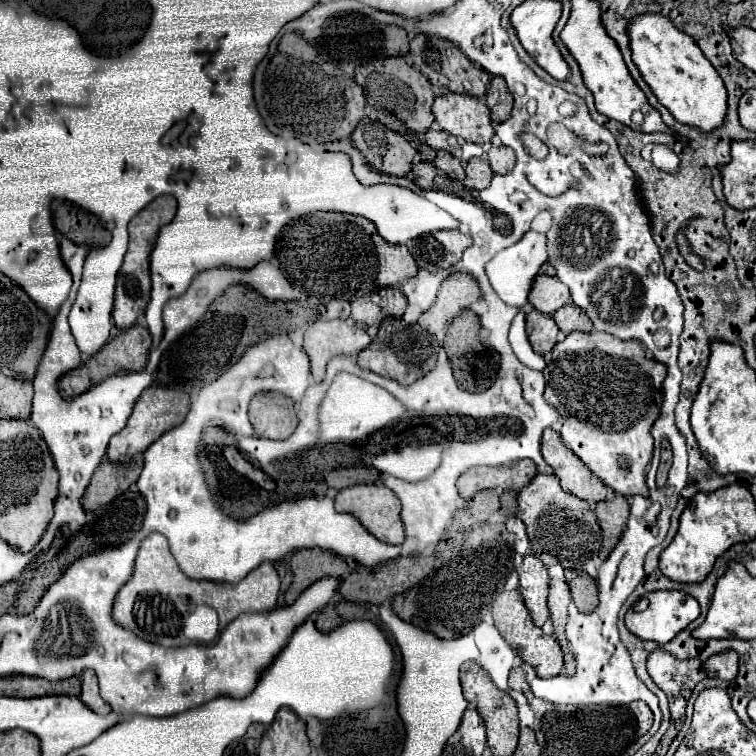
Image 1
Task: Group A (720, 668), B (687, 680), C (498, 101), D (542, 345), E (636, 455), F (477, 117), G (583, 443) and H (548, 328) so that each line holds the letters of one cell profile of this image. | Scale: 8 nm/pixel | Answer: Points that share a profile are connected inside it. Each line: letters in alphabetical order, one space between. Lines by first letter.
A
B
C
D H
E G
F

